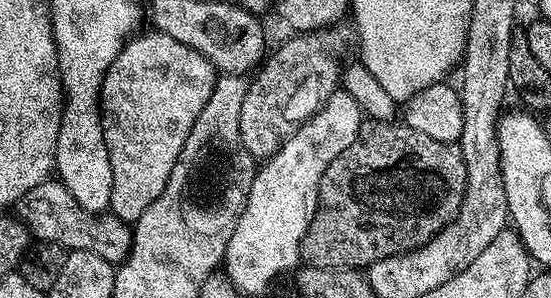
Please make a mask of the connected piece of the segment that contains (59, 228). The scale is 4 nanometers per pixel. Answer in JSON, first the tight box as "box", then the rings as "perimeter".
{"box":[16,178,111,257],"perimeter":[[[57,178],[46,180],[40,186],[32,186],[32,190],[28,190],[28,194],[18,201],[16,216],[26,225],[35,241],[58,244],[67,250],[94,251],[105,257],[111,255],[109,222],[102,220],[106,218],[85,212]]]}

